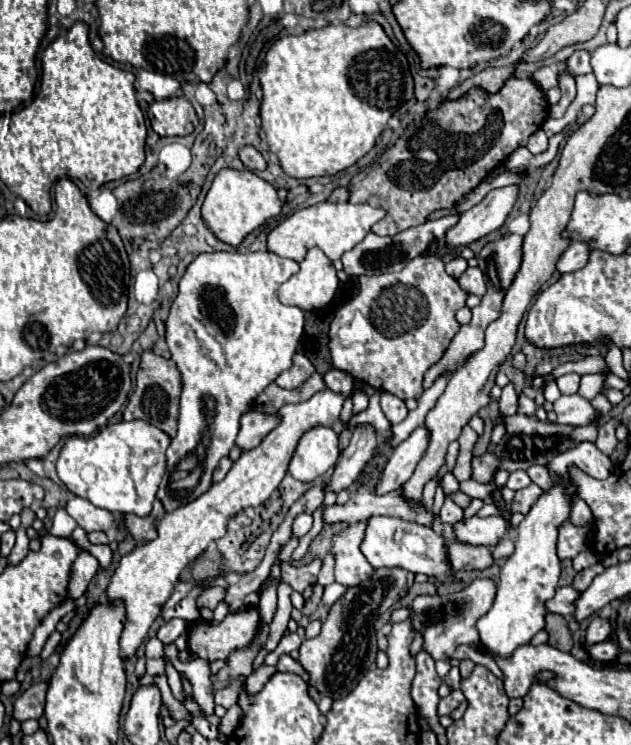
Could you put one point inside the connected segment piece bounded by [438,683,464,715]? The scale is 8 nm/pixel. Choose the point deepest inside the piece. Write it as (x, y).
(448, 704)

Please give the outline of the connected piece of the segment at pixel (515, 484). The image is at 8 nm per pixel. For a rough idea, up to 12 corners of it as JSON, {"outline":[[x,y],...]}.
{"outline":[[512,471],[506,487],[512,491],[528,487],[526,471]]}

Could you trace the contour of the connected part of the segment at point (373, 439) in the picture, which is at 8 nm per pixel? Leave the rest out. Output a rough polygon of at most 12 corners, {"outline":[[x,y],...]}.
{"outline":[[372,425],[354,427],[328,491],[350,487],[366,469],[378,437]]}

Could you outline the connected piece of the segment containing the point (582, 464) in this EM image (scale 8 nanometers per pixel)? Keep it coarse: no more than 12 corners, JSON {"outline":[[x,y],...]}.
{"outline":[[594,443],[556,455],[548,469],[552,479],[576,465],[606,479],[612,461]]}

